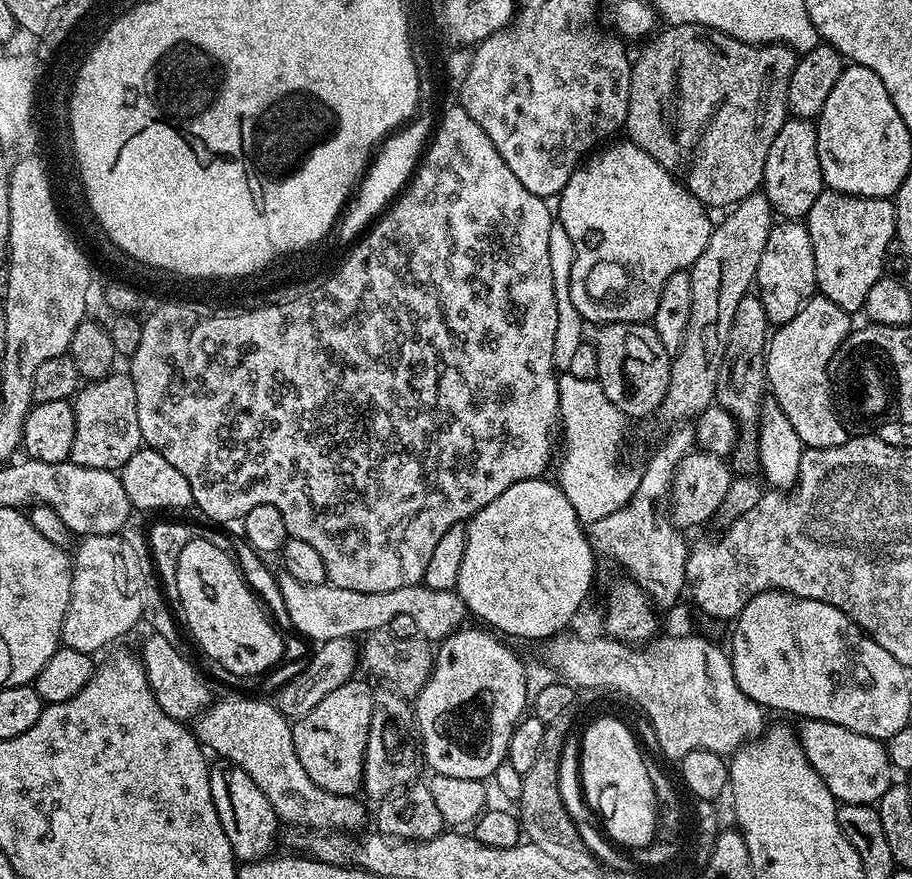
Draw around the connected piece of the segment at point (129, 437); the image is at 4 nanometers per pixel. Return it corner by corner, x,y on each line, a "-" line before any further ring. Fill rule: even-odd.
113,370
101,380
85,383
74,397
74,446
71,463
98,470
119,470
142,446
134,382
127,371

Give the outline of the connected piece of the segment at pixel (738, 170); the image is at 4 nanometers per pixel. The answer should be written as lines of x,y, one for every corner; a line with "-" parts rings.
676,24
665,27
665,31
659,32
648,42
650,43
633,61
630,78
630,102
628,103
628,123
626,125
627,139
636,144
654,162
658,162
676,180
679,180
688,193
698,198
709,209
724,208
731,209
750,194
761,191
764,182
764,167
766,166
766,154
770,154
770,145
774,138
778,138
778,130
782,130
784,121
789,119
790,113
787,104
787,90
790,78
797,64
797,53
784,44
748,44
725,32
715,31
712,28
702,27
701,24

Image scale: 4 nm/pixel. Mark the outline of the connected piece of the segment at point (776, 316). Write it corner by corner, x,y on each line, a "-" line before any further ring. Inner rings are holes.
781,219
768,229
766,250
762,250
762,262
754,281
762,306
766,310
769,325
779,326
790,322
806,301
817,291
814,266
814,242
810,242
807,223

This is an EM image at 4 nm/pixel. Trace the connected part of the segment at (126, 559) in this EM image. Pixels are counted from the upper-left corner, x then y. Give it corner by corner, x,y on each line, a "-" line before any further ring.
109,534
109,535
92,535
83,537
79,541
79,548
75,552
72,558
72,580
71,580
71,594
70,604
67,606
66,618
63,620
63,628
60,631
61,645
65,648
76,650
79,653
86,653
88,655
95,655
96,651
106,647
114,640
118,639
119,636
124,636
136,623
141,623
144,615
144,605
146,603
146,597
144,597
144,564
140,561
140,556
136,553
136,548
128,540
123,540
123,535
120,534

